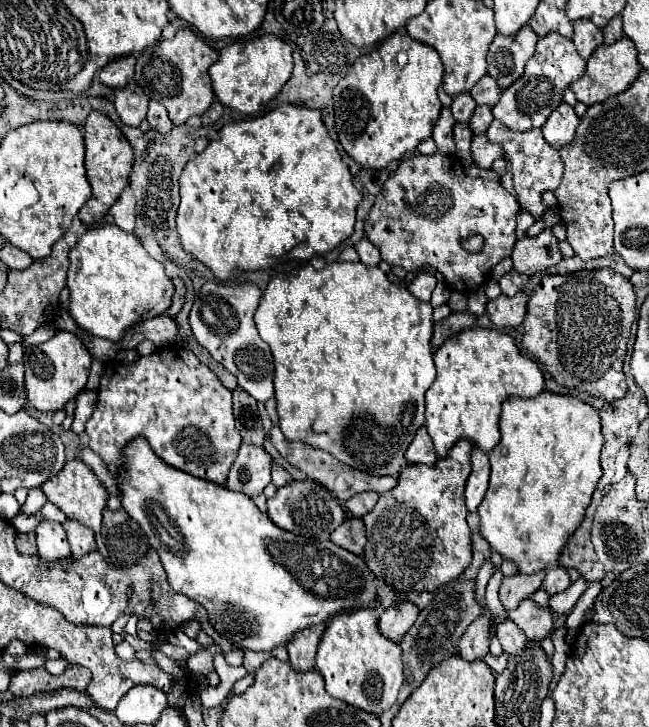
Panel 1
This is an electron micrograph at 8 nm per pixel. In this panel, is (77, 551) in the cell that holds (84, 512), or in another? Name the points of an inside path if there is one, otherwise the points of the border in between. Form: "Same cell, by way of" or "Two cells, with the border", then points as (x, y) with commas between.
Two cells, with the border (67, 518), (83, 523), (87, 528), (90, 528), (95, 533), (95, 536), (97, 538)

